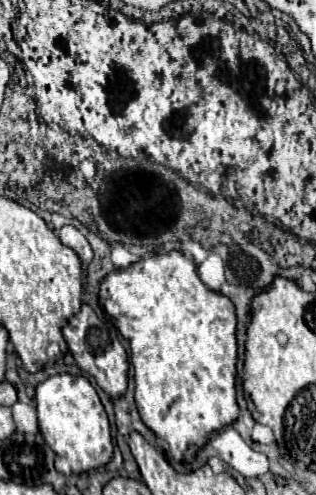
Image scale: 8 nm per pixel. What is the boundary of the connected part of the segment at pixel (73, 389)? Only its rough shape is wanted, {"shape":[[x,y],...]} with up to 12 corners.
{"shape":[[86,377],[36,387],[38,425],[64,475],[112,461],[108,415]]}

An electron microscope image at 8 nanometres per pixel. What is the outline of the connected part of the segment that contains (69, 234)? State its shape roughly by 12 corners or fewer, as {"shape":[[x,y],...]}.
{"shape":[[76,227],[56,231],[62,245],[80,255],[84,267],[92,259],[92,247]]}

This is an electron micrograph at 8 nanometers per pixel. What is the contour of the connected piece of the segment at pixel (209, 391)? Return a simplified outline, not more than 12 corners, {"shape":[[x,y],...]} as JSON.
{"shape":[[180,251],[116,269],[146,427],[188,463],[238,419],[236,311]]}

